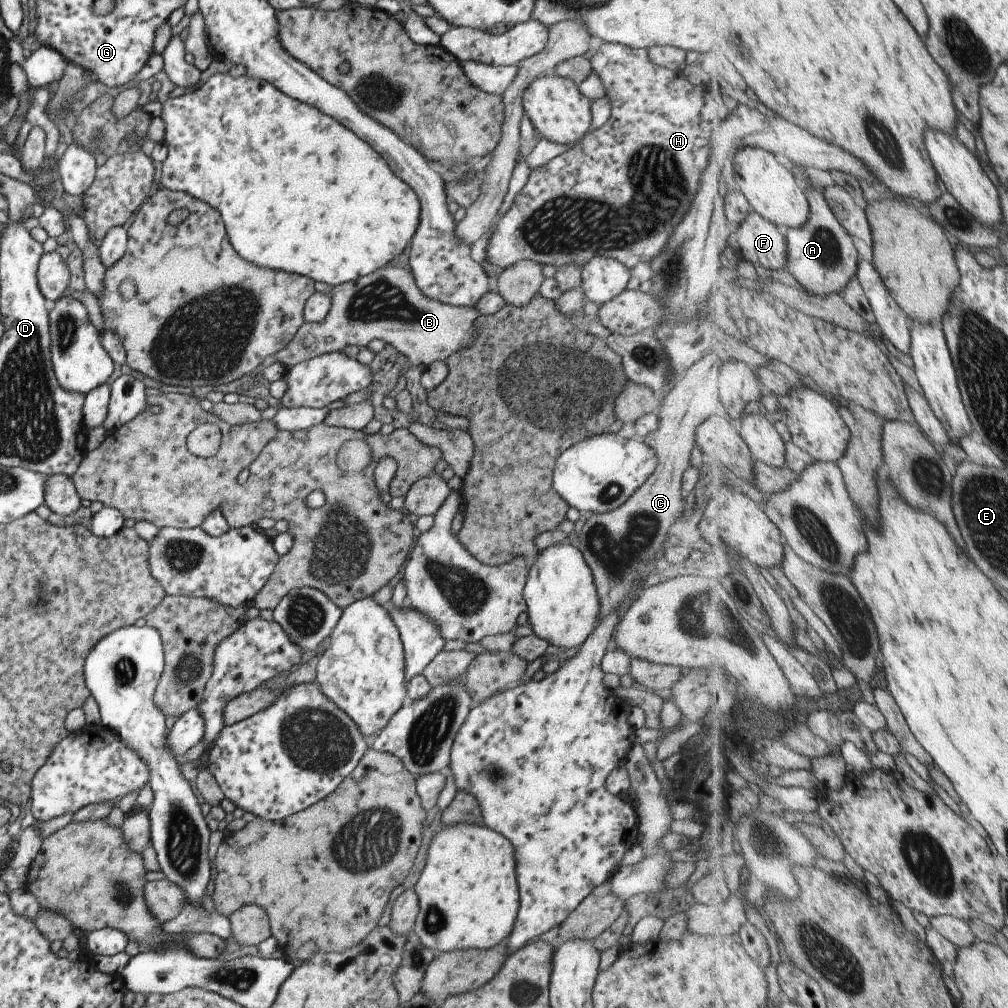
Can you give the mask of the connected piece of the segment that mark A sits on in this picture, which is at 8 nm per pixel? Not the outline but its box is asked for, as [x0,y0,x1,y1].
[787,183,861,298]

